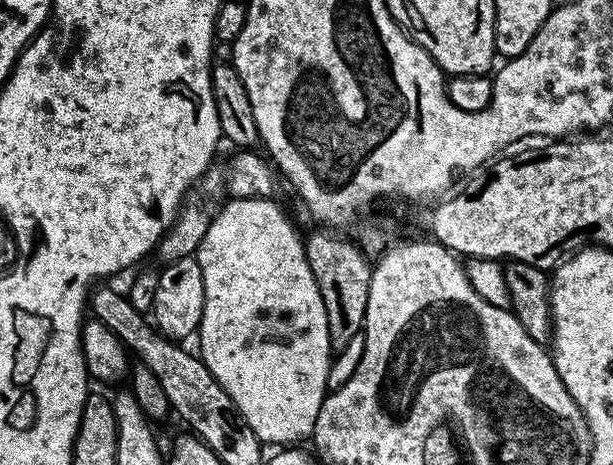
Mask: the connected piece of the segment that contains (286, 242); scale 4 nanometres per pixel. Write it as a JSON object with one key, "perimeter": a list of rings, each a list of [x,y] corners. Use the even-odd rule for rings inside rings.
{"perimeter":[[[235,197],[227,200],[222,210],[211,220],[207,234],[204,235],[196,252],[203,272],[204,283],[204,309],[203,319],[199,323],[196,332],[196,340],[202,348],[200,358],[207,365],[208,371],[219,381],[220,387],[228,393],[235,404],[240,415],[246,421],[248,427],[255,432],[255,435],[262,443],[274,447],[290,447],[298,443],[301,437],[309,438],[314,431],[316,415],[320,415],[320,407],[323,399],[326,398],[328,386],[326,380],[330,377],[330,356],[332,350],[328,337],[328,315],[324,311],[324,299],[320,299],[320,287],[316,287],[316,279],[312,275],[312,267],[308,267],[306,258],[306,247],[303,238],[298,237],[294,225],[282,214],[278,205],[273,205],[273,200],[264,197],[253,197],[252,199],[240,199]]]}

